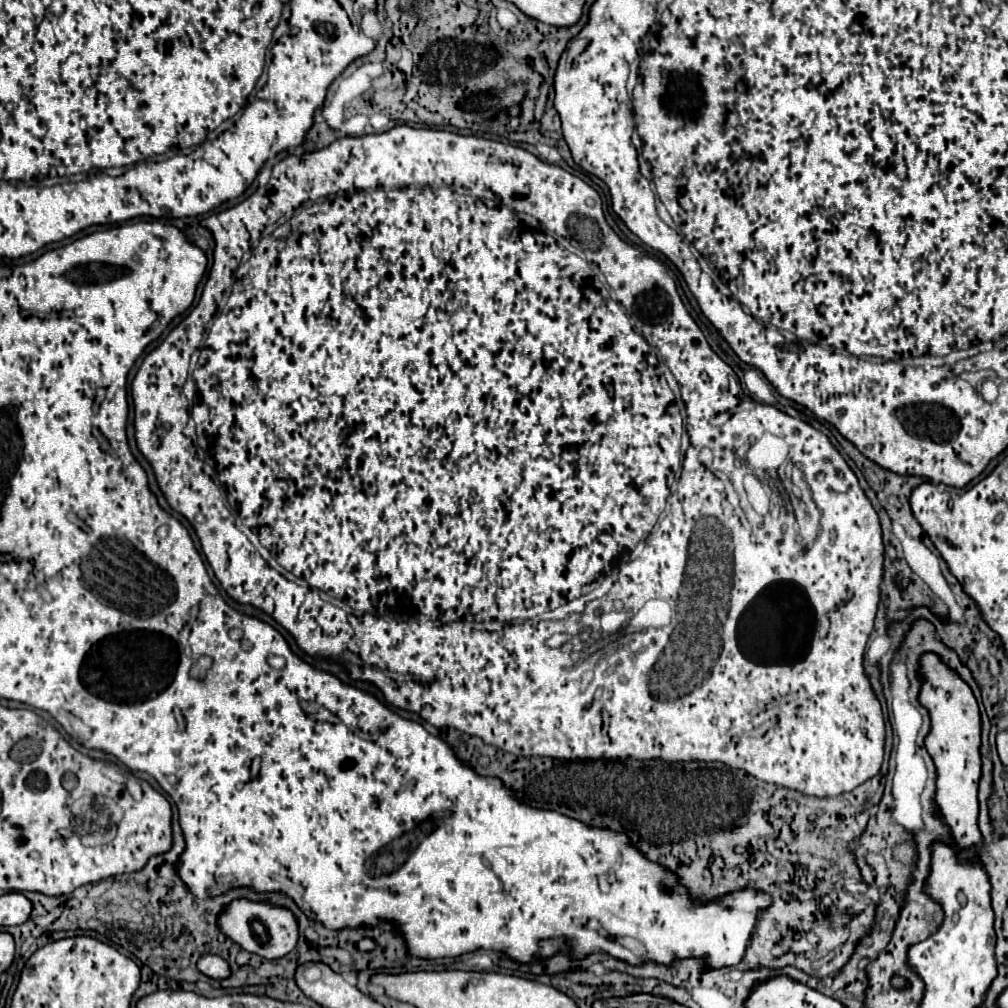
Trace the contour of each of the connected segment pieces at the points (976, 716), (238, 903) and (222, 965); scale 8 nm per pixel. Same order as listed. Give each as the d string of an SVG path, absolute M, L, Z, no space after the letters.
M924 654L922 656L922 668L920 674L924 676L924 684L920 690L920 704L928 708L930 718L932 718L932 730L926 738L926 748L930 752L930 756L934 758L936 770L938 770L938 780L936 780L936 804L938 810L942 814L942 820L950 826L952 836L956 838L956 844L962 848L970 848L974 844L982 844L982 836L978 830L978 780L980 780L980 710L978 710L978 702L972 694L972 690L968 688L968 684L952 670L948 670L948 666L944 662L940 662L940 658L936 658L936 654Z
M234 900L224 914L218 918L220 930L232 938L236 944L244 944L244 950L256 952L258 956L264 956L266 960L278 960L284 958L288 952L294 950L298 942L298 924L290 910L276 908L264 902L248 902L248 900Z
M206 954L197 962L198 970L208 978L214 980L224 980L230 976L230 966L226 964L224 958L216 956L216 954Z

